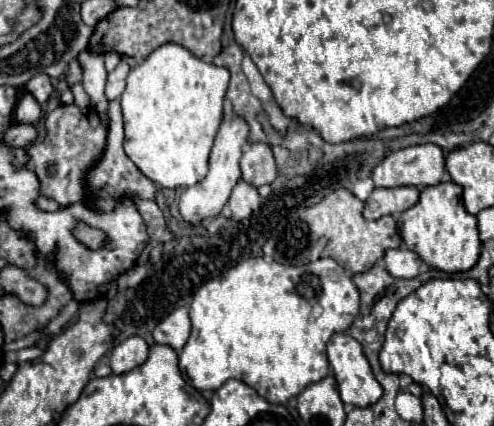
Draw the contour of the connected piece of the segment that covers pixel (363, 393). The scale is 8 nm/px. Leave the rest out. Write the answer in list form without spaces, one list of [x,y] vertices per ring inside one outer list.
[[[340,332],[330,338],[328,360],[344,404],[368,406],[380,400],[382,386],[374,378],[360,342],[354,340],[348,332]]]

